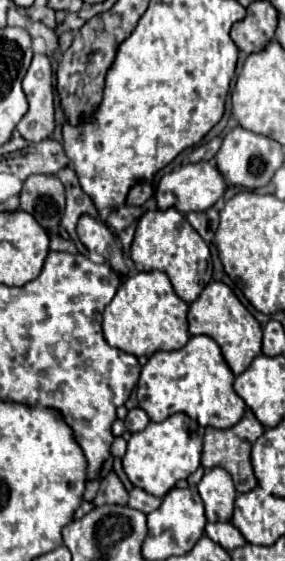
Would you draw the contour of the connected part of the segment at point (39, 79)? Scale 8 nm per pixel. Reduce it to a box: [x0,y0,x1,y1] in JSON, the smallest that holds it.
[18,54,54,142]

